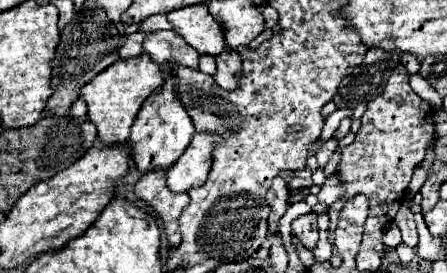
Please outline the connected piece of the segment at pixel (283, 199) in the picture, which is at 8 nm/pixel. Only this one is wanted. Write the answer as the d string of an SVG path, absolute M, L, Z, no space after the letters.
M276 177L272 181L272 187L270 187L268 195L266 195L266 201L272 207L272 213L270 213L270 219L268 219L270 235L278 235L278 229L280 229L278 223L280 223L282 215L286 213L286 209L290 207L290 187L282 177Z

